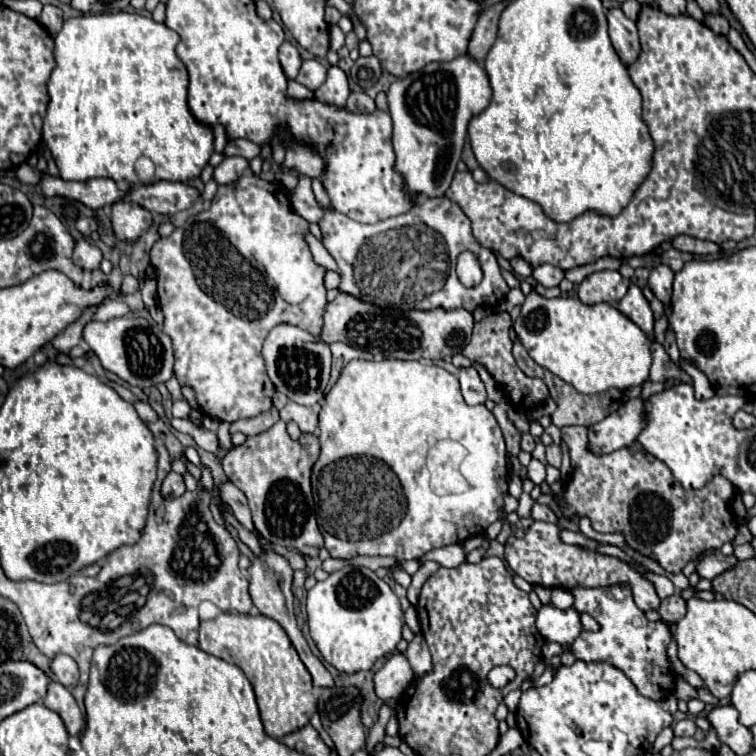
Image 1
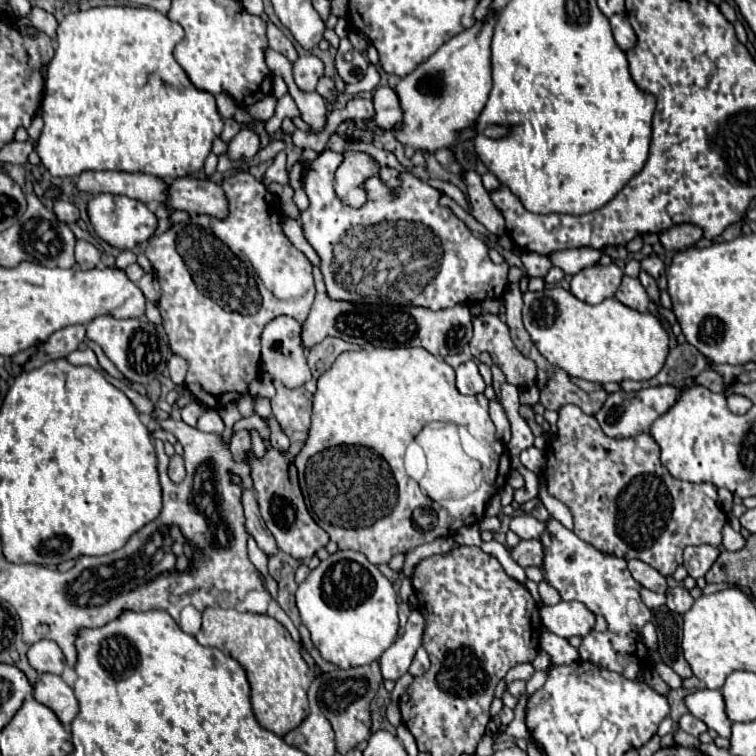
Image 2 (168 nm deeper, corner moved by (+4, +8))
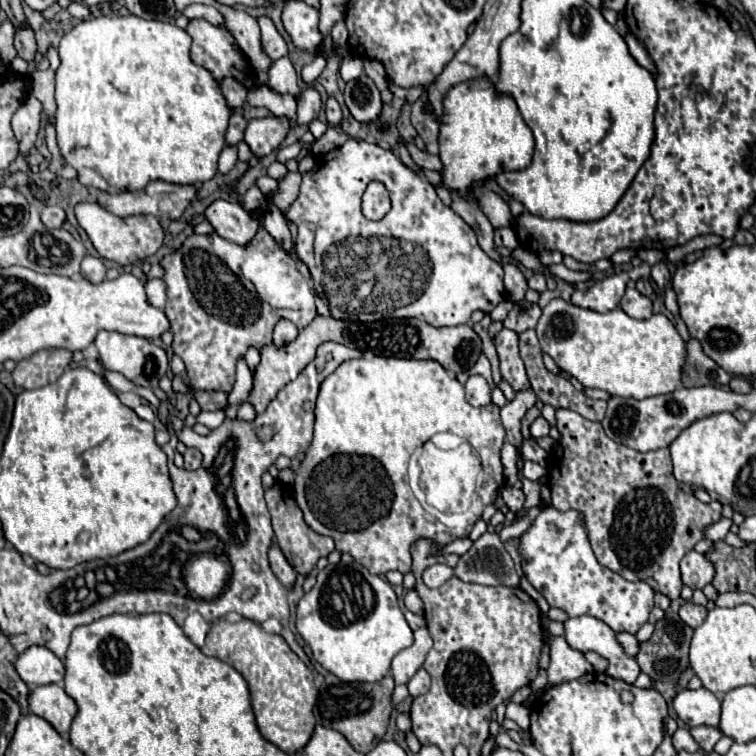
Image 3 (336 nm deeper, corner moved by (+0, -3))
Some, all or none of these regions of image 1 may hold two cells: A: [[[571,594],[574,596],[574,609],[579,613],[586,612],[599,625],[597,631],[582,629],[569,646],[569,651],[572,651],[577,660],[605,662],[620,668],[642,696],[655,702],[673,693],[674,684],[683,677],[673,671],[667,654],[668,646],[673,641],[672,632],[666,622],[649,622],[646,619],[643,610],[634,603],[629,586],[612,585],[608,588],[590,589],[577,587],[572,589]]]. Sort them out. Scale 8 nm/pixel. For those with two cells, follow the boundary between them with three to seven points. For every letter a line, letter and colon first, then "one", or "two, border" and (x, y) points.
A: one

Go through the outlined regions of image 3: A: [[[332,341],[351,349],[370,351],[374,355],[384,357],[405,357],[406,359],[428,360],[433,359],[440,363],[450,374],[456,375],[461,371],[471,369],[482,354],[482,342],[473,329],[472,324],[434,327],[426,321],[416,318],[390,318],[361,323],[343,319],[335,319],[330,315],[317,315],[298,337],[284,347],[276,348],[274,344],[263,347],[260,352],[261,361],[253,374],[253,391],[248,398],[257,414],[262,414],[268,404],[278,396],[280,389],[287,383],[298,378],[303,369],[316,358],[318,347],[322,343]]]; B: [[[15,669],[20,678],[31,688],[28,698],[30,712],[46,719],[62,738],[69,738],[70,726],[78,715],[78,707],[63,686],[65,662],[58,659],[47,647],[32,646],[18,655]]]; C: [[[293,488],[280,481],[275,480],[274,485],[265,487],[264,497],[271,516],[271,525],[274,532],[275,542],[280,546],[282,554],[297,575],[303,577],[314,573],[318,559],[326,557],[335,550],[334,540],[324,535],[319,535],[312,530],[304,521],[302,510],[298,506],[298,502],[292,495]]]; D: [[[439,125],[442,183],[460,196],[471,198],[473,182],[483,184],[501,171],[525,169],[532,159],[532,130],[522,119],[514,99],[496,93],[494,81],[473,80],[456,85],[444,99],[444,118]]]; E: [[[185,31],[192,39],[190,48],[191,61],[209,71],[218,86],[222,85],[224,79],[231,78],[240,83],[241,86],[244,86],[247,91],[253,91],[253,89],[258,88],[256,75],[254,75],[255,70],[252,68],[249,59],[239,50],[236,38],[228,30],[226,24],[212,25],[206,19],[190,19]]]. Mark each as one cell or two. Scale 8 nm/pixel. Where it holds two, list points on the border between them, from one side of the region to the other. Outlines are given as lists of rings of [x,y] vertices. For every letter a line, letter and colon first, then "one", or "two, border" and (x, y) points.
A: one
B: two, border (62, 685), (48, 683), (39, 684), (31, 688)
C: one
D: one
E: one

